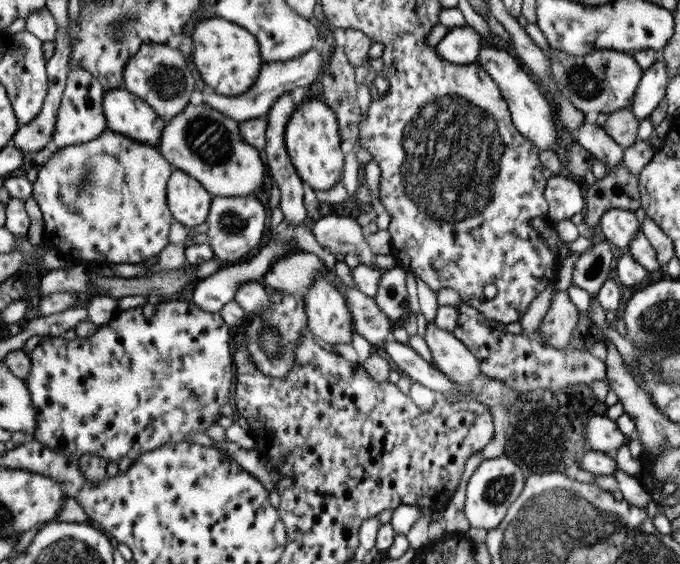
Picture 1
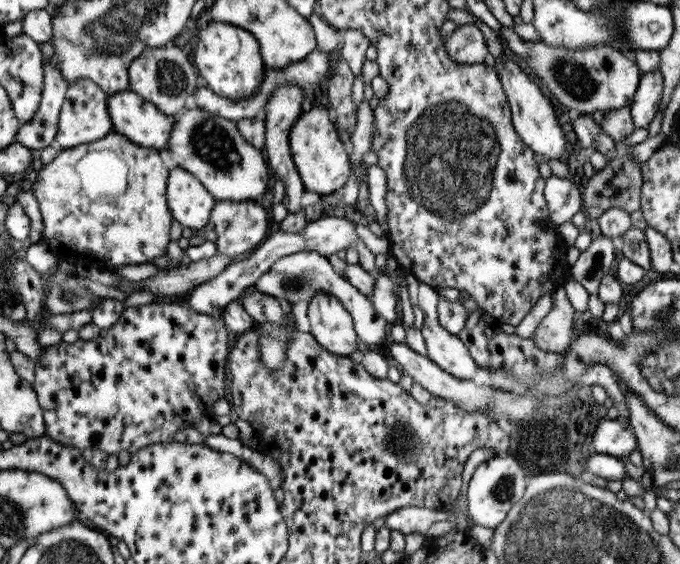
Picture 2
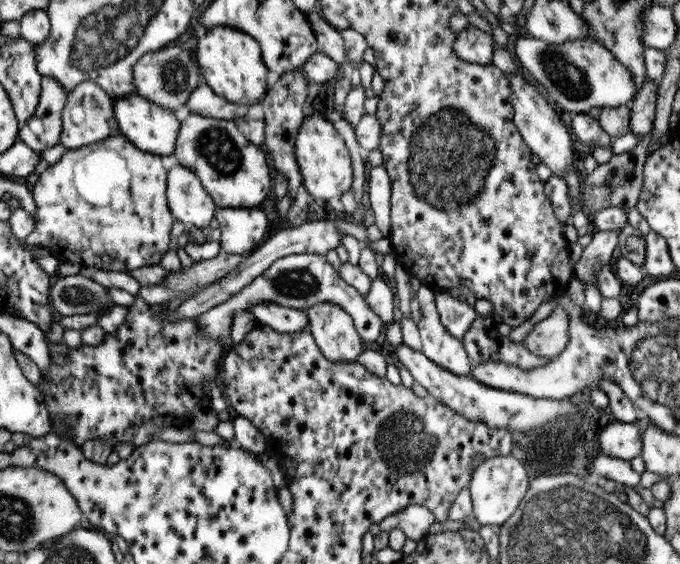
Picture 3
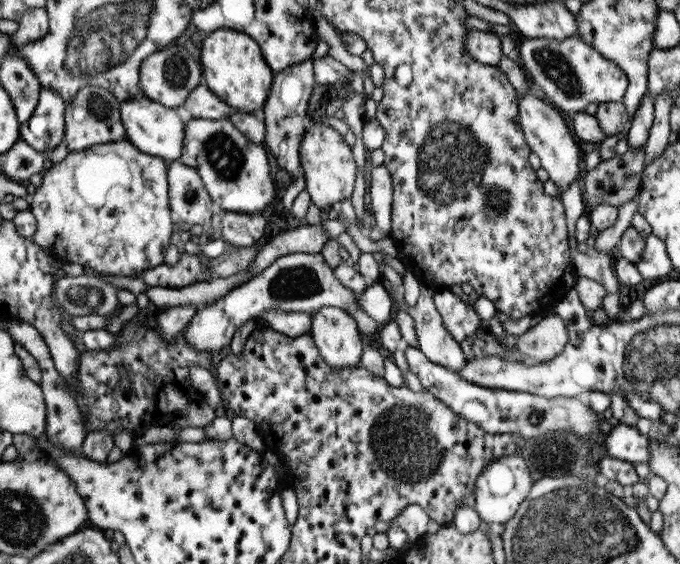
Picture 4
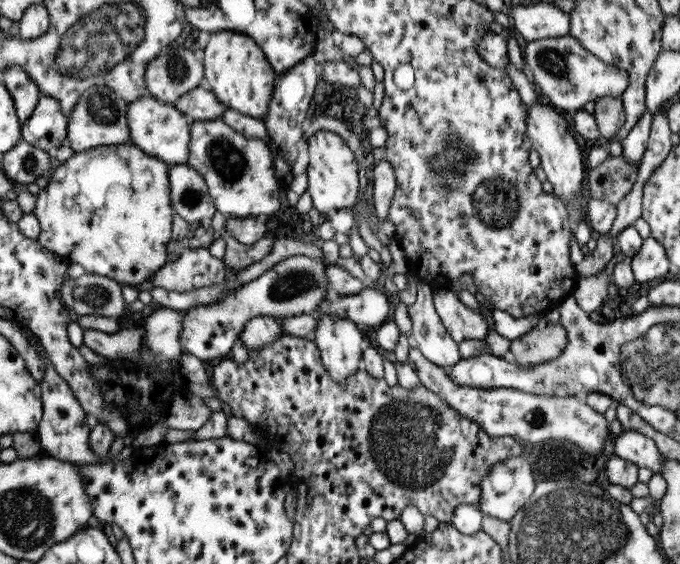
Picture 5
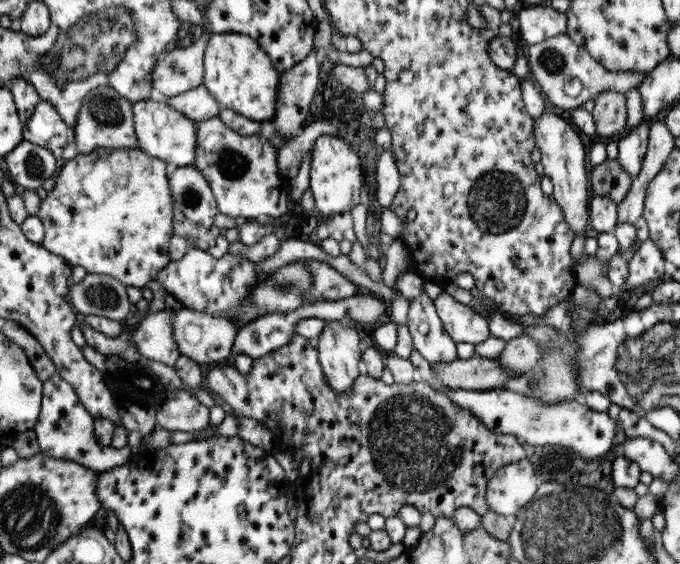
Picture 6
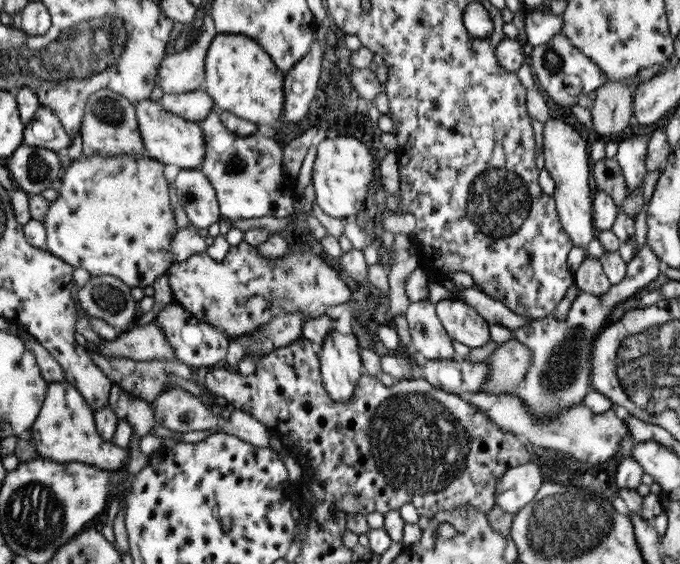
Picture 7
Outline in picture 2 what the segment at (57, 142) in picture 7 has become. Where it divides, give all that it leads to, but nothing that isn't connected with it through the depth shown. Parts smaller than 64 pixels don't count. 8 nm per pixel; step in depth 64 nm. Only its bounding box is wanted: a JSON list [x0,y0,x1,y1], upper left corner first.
[15,64,67,150]

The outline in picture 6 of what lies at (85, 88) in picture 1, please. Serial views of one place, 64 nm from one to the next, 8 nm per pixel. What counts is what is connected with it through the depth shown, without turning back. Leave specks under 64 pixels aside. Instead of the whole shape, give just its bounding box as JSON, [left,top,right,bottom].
[71,87,137,154]

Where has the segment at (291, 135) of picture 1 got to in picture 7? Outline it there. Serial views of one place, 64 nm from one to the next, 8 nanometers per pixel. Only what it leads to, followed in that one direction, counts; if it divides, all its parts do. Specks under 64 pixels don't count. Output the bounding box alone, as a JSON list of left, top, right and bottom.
[310,137,375,219]

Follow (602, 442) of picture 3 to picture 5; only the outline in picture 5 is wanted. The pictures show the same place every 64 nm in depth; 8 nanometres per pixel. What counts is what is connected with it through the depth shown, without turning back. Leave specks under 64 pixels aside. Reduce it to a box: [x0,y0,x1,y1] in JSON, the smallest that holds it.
[613,430,664,475]

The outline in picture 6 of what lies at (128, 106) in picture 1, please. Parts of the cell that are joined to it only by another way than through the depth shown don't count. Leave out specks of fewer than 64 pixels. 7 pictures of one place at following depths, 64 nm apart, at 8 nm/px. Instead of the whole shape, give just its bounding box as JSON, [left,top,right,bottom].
[132,96,195,167]

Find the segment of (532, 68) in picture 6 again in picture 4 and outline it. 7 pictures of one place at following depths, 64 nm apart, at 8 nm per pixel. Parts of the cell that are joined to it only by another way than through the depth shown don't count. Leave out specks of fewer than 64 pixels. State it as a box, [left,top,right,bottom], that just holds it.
[517,35,628,113]

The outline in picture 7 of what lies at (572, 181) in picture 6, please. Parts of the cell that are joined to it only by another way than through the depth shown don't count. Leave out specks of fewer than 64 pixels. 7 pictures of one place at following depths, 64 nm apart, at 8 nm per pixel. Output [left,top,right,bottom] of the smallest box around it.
[541,116,597,253]

